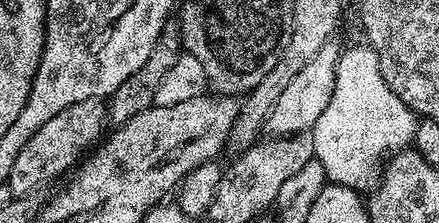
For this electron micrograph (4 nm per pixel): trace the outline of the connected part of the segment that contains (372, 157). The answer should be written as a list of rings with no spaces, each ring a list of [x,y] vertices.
[[[370,46],[362,47],[344,47],[340,51],[337,62],[337,82],[333,86],[333,98],[329,98],[329,106],[325,106],[325,114],[321,114],[321,118],[317,118],[315,127],[310,131],[315,159],[319,160],[323,169],[327,171],[328,181],[346,188],[353,188],[360,194],[374,189],[381,179],[380,165],[375,165],[379,160],[375,148],[406,149],[415,139],[417,120],[412,108],[405,102],[396,100],[394,94],[387,91],[387,83],[381,76],[381,66],[377,62],[377,54],[374,50]]]

